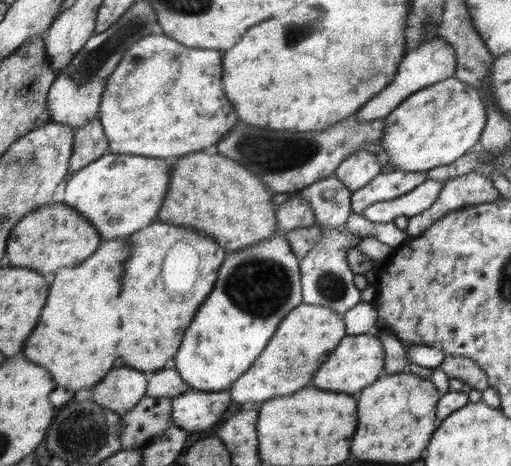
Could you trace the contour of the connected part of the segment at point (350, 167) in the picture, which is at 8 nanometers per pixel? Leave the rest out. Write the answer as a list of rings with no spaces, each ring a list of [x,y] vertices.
[[[361,151],[349,155],[337,169],[335,176],[353,193],[371,184],[382,172],[382,159],[379,155]]]

